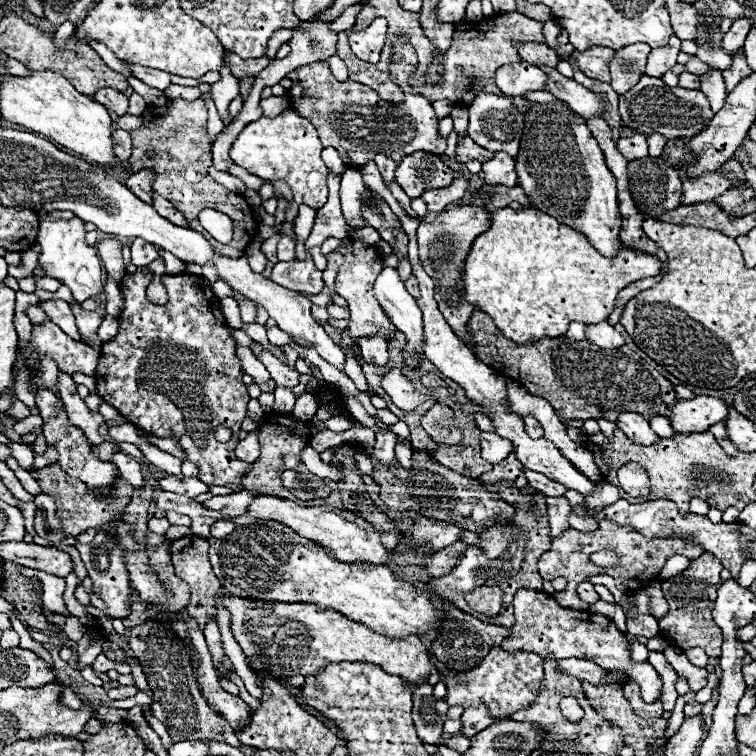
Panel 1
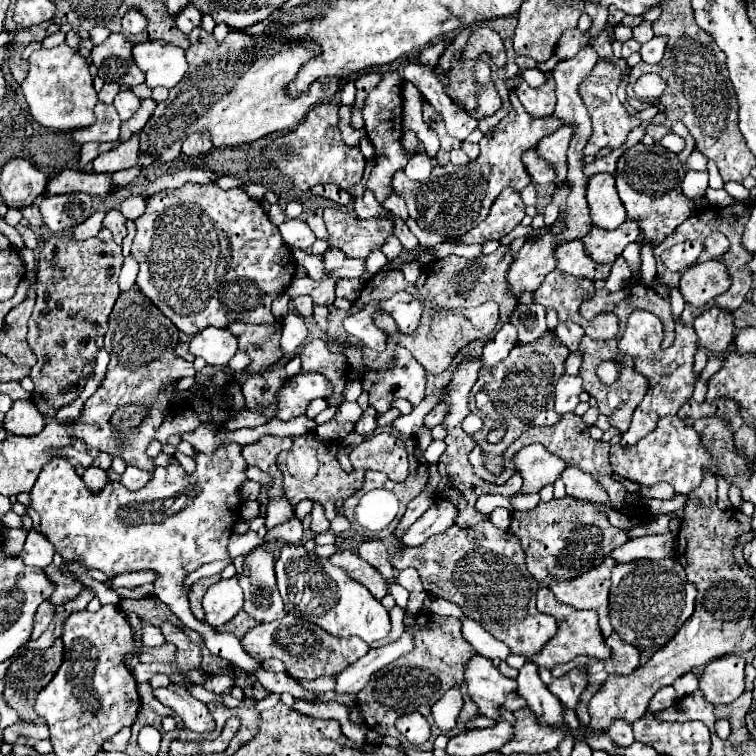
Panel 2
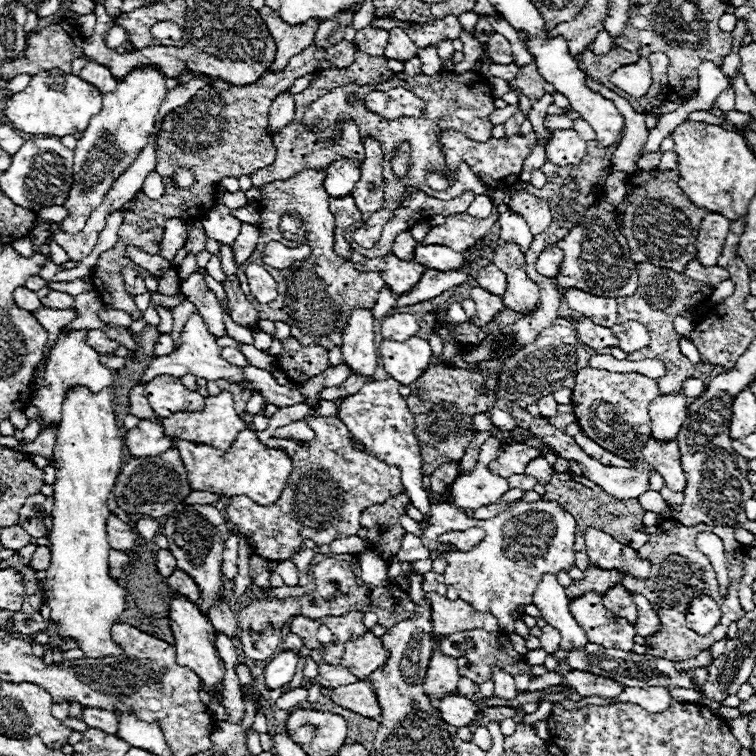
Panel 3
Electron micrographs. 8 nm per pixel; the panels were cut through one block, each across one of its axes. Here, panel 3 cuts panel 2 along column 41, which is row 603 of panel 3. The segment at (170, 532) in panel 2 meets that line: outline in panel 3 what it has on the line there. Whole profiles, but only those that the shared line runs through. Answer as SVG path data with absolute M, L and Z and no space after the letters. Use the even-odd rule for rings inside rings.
M512 502L502 514L490 520L468 518L462 510L452 504L432 504L430 506L432 522L418 522L424 530L422 544L430 552L438 552L438 558L446 560L446 584L458 590L462 600L472 602L476 610L490 612L498 618L500 630L510 634L514 632L514 620L510 612L518 612L518 604L532 604L532 592L544 572L556 574L560 570L570 570L574 564L574 534L576 518L566 512L558 502ZM482 528L486 532L484 540L472 550L446 552L444 544L436 538L452 530Z

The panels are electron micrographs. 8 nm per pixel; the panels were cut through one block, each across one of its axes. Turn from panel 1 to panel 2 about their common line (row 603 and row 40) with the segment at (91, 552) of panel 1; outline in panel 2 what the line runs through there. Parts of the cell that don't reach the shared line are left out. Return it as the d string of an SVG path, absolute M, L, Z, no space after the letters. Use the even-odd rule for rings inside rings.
M112 32L100 46L92 48L90 58L104 82L130 86L144 82L144 74L132 62L132 42L126 40L122 34Z

